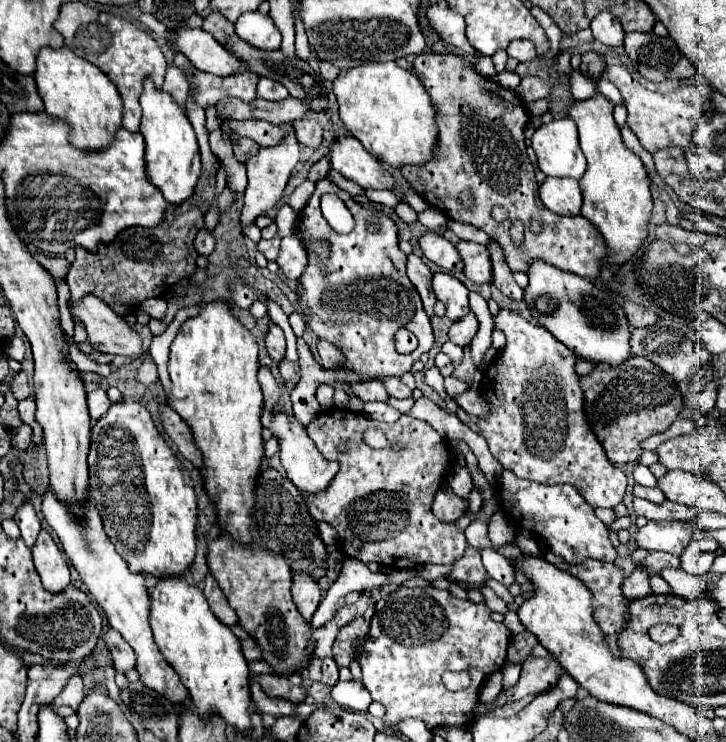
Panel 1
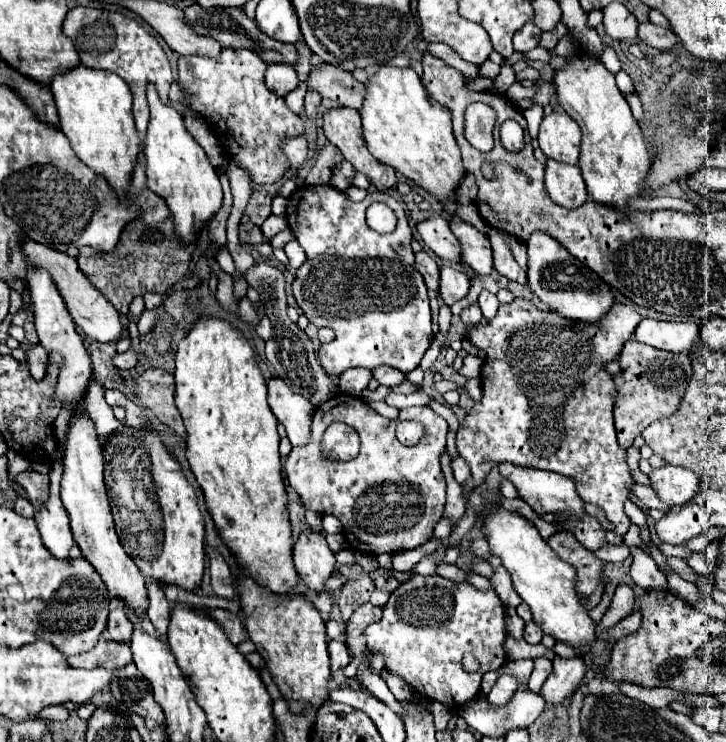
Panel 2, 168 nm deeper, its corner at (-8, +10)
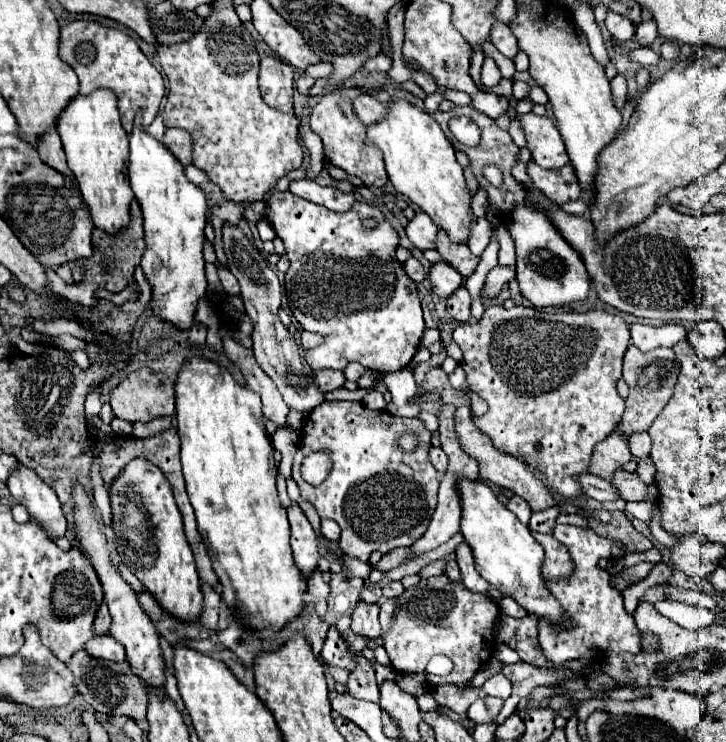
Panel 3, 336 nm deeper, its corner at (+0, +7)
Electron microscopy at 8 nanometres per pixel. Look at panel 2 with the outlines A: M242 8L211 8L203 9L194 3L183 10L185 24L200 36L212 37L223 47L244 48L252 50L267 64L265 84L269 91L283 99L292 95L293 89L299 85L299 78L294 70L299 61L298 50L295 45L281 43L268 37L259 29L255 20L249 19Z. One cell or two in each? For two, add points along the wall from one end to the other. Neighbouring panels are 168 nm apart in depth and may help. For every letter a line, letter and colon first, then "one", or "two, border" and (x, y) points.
A: two, border (267, 65), (279, 62), (294, 66)

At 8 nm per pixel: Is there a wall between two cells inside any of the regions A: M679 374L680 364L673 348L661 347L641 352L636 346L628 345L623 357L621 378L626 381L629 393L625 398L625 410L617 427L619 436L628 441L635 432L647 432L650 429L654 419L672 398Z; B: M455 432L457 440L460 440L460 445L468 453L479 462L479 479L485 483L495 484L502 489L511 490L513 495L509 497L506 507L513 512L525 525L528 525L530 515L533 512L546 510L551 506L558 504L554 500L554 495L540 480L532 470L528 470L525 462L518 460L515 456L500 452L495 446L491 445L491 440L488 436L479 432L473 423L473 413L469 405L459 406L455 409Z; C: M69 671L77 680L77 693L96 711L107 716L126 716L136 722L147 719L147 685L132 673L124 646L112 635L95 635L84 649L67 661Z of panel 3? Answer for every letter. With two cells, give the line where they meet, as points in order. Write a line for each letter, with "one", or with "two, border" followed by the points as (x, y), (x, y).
A: one
B: two, border (513, 495), (519, 495), (529, 505), (532, 512)
C: two, border (84, 649), (98, 659), (109, 661), (126, 660)

